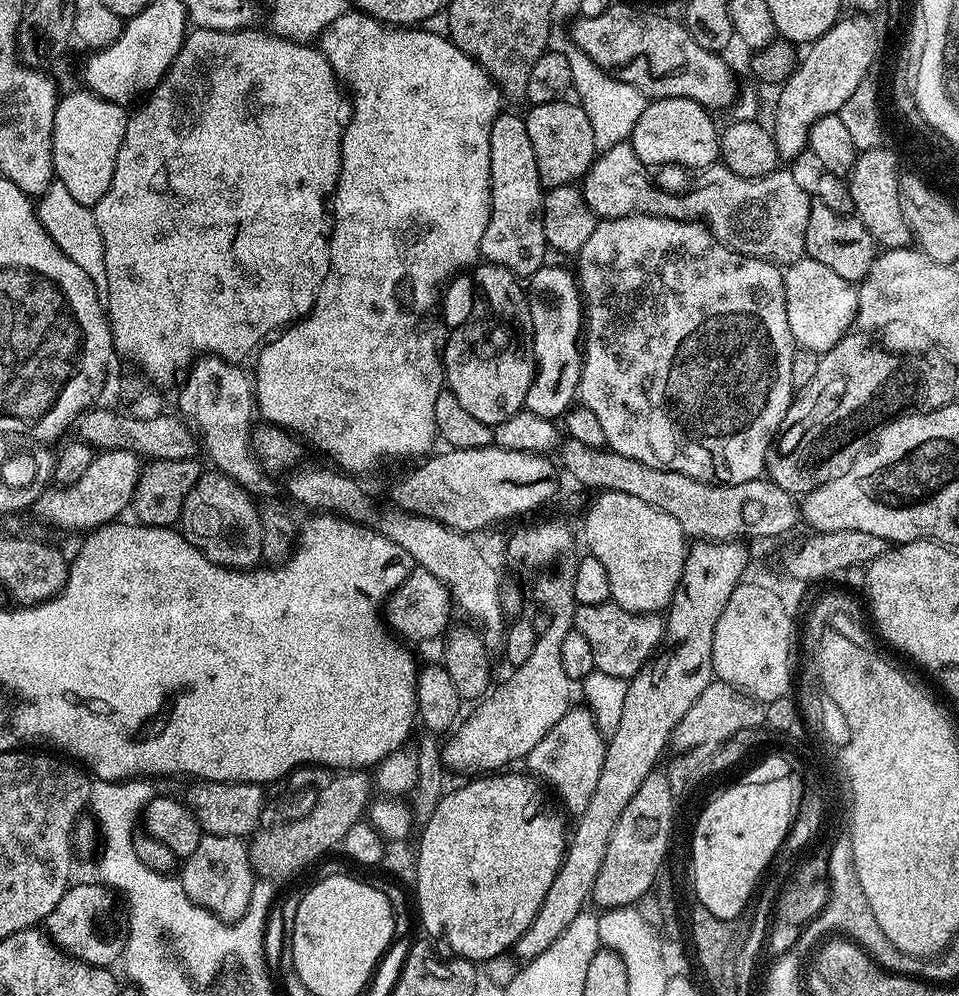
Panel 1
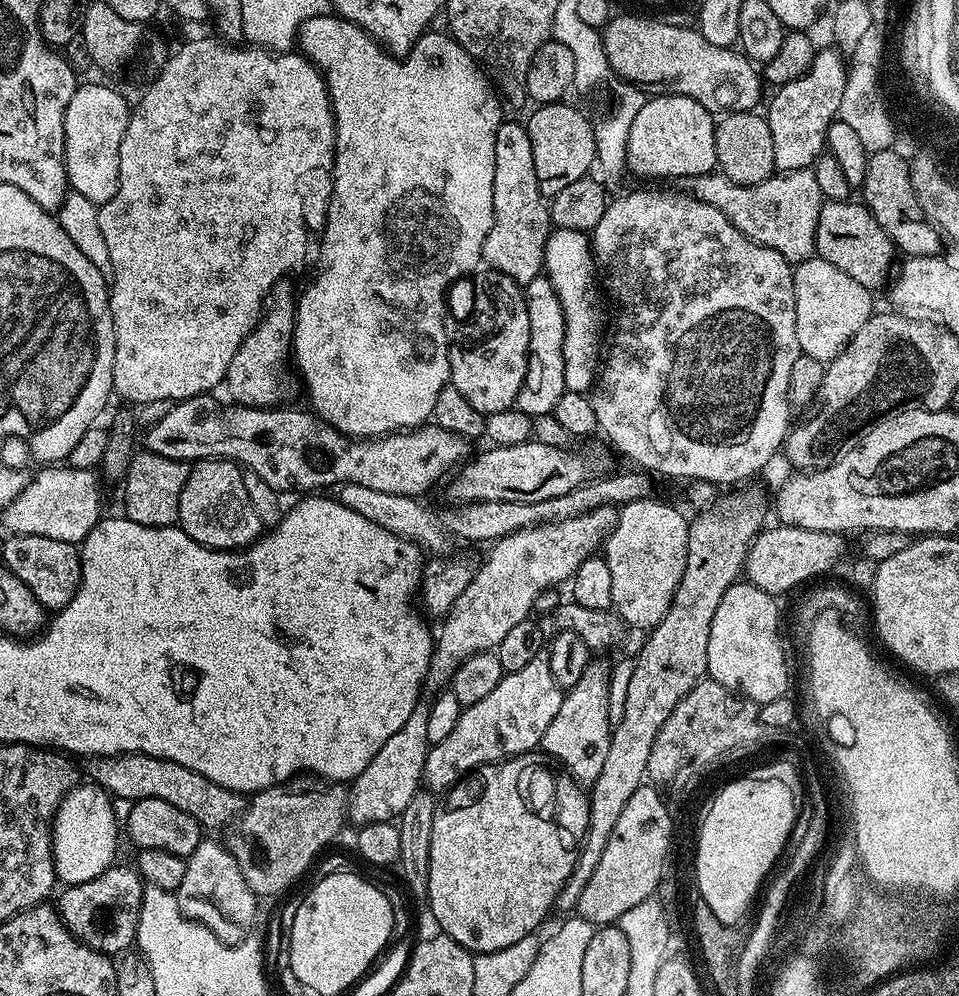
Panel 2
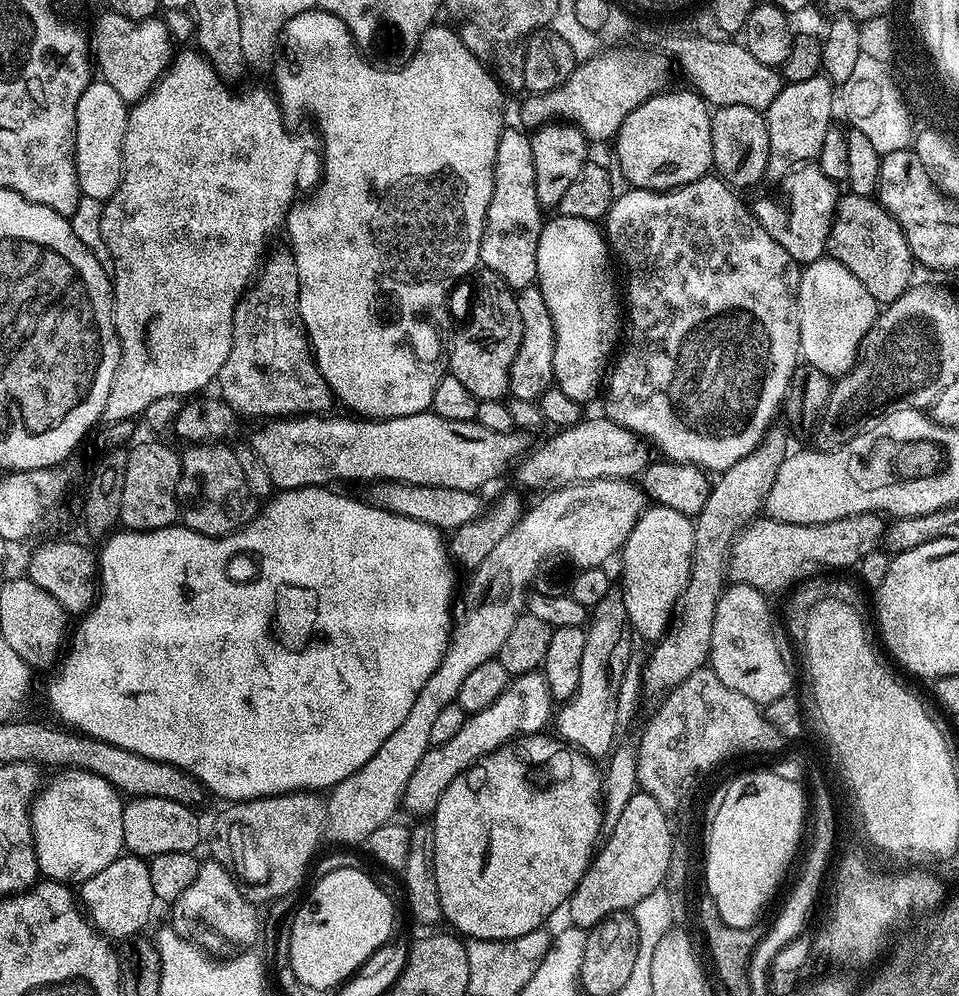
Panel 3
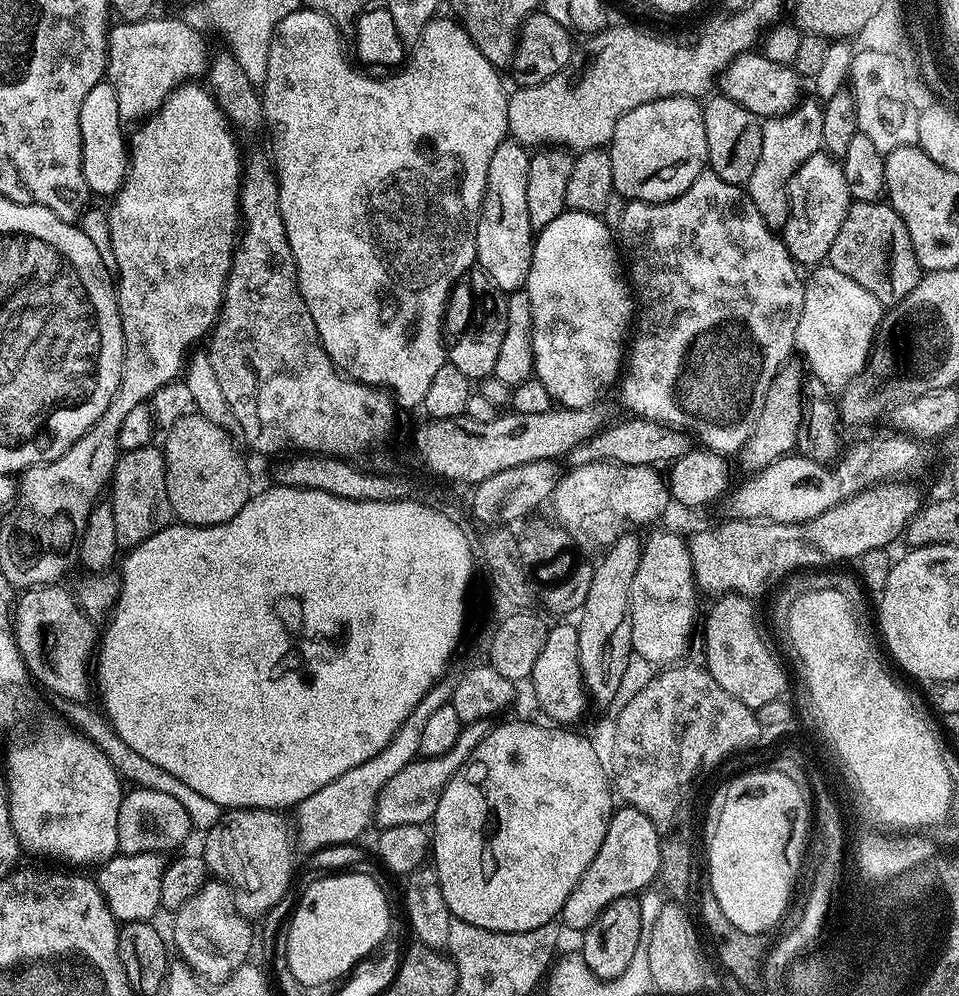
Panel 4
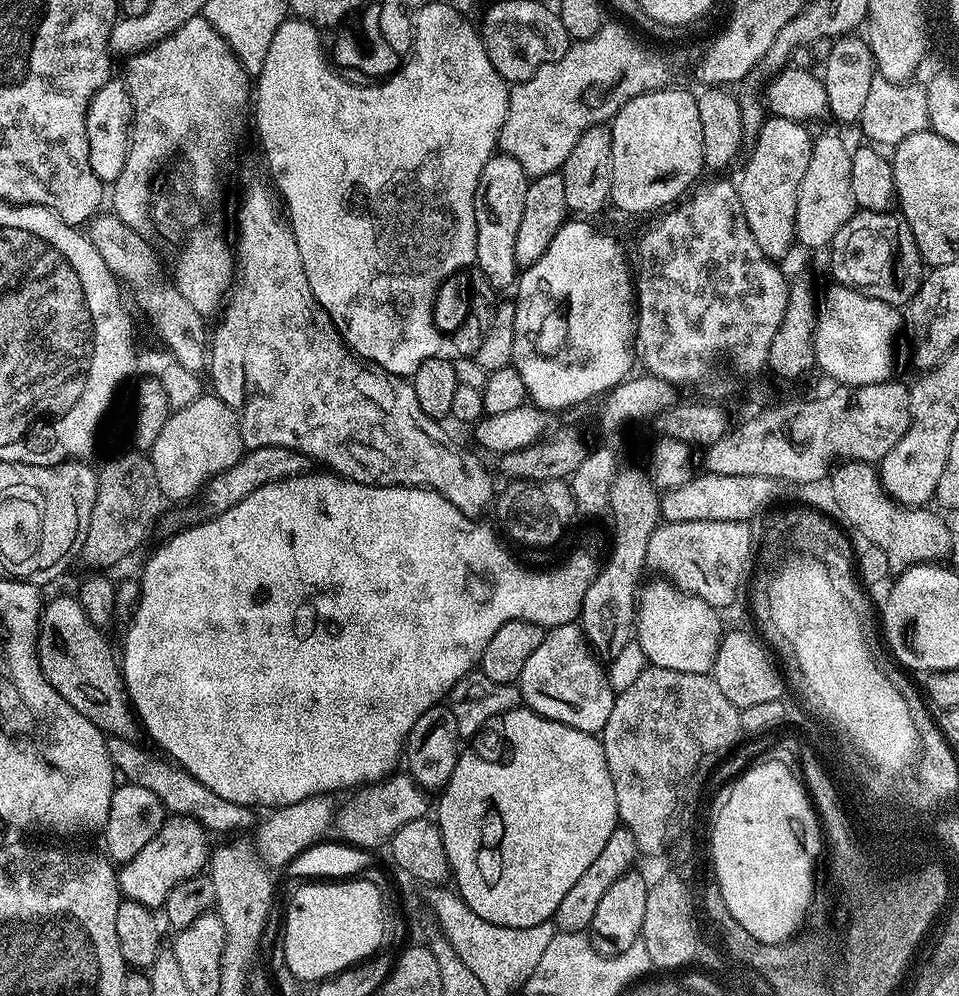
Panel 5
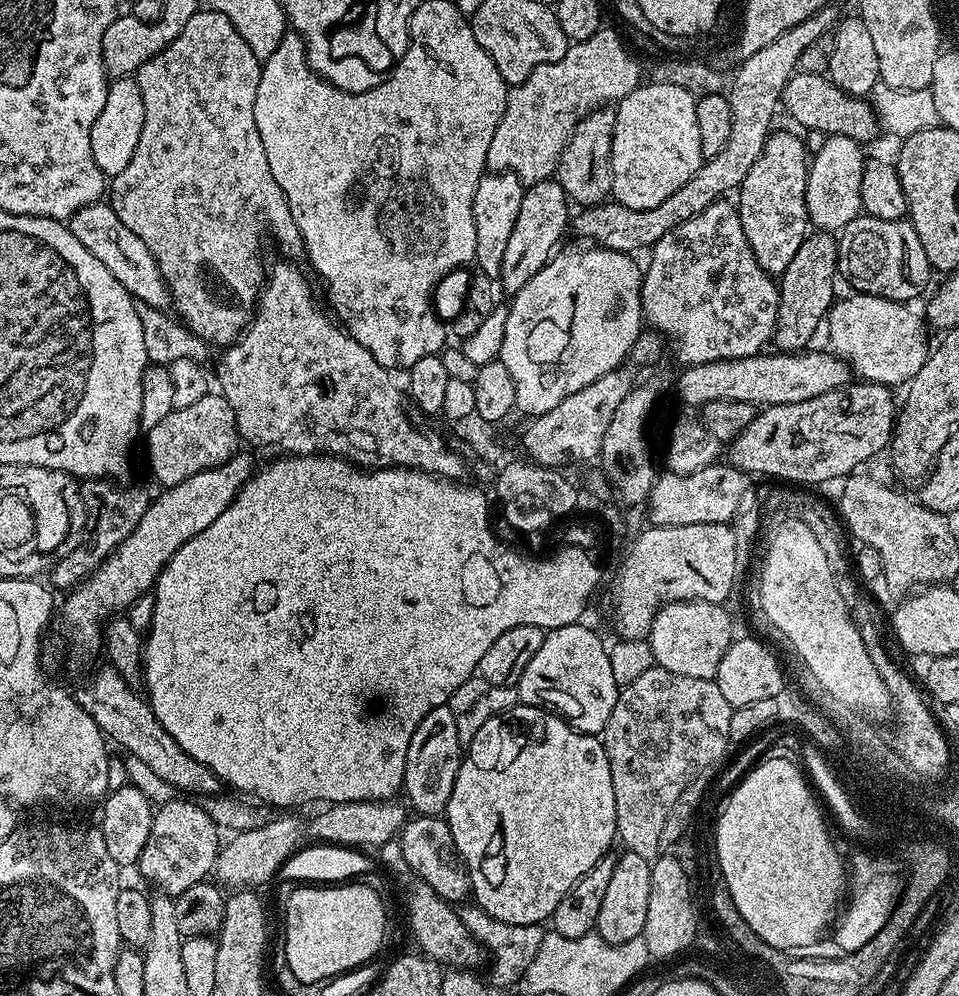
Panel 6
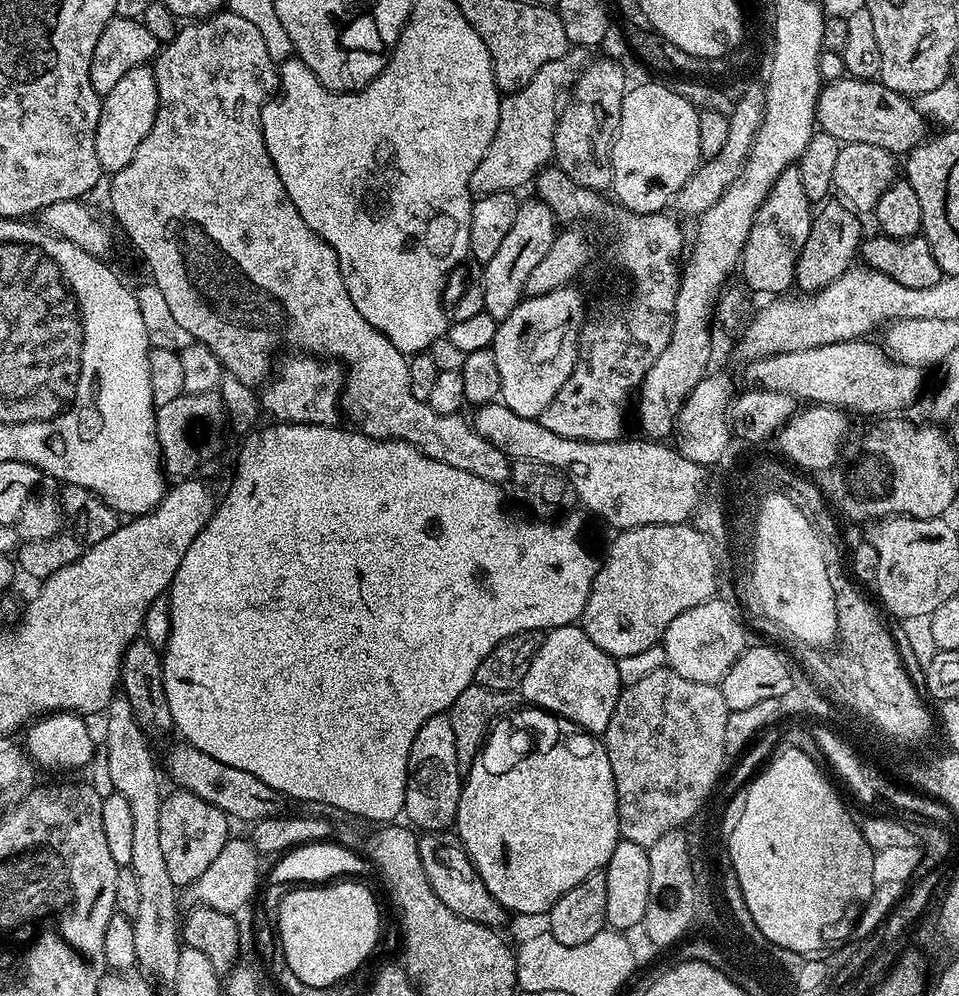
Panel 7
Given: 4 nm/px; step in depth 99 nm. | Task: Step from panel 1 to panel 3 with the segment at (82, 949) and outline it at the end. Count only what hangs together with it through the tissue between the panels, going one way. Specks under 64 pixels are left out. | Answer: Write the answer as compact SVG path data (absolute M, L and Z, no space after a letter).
M121 854L106 870L98 870L78 888L78 900L91 920L96 931L102 936L119 942L129 936L138 936L145 931L152 907L158 904L154 886L150 882L148 860L131 854Z

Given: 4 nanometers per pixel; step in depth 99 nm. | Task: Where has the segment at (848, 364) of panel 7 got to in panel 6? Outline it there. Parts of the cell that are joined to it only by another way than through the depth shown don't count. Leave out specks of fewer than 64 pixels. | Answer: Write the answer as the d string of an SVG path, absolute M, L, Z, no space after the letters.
M768 351L737 360L715 360L706 364L687 365L676 382L676 392L680 395L681 402L693 406L711 400L750 402L757 406L789 404L806 402L806 398L818 398L818 394L826 394L849 383L848 365L839 356L833 356L831 351Z

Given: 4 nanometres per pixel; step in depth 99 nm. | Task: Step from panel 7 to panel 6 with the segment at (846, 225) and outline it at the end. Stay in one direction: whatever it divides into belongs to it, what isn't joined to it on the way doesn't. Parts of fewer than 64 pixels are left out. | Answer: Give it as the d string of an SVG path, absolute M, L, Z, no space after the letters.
M813 231L804 239L802 246L798 246L790 266L786 266L786 270L778 278L780 301L776 328L771 338L775 351L803 352L811 345L808 343L815 338L819 328L821 331L837 295L839 262L840 246L837 237L831 232Z

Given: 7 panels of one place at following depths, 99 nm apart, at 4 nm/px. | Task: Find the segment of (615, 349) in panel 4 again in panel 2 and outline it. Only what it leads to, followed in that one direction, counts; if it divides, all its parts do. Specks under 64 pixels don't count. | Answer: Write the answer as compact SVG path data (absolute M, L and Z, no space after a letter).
M556 228L549 235L544 251L544 272L554 286L564 311L564 387L569 392L587 393L595 385L602 364L600 327L604 324L604 308L600 305L602 292L598 287L598 269L589 237L578 230Z

